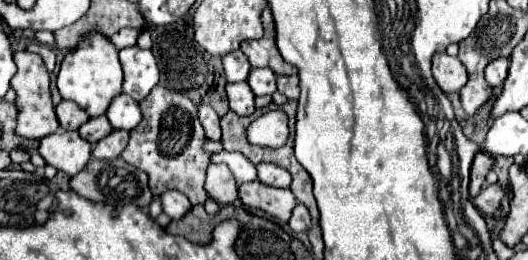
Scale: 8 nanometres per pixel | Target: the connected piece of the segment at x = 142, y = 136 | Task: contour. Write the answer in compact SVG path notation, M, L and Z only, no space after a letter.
M157 85L149 93L149 97L143 99L143 103L139 103L139 107L141 107L141 113L143 113L143 121L131 131L129 145L127 145L127 149L123 151L121 157L127 159L127 163L147 171L149 187L151 187L153 195L161 195L167 189L177 189L177 191L185 193L193 205L203 205L209 197L207 191L203 189L203 183L205 183L205 169L211 163L211 155L203 149L203 143L205 143L207 137L205 137L205 131L203 131L199 117L197 117L197 105L191 99L187 99L183 93L175 93L171 89Z

